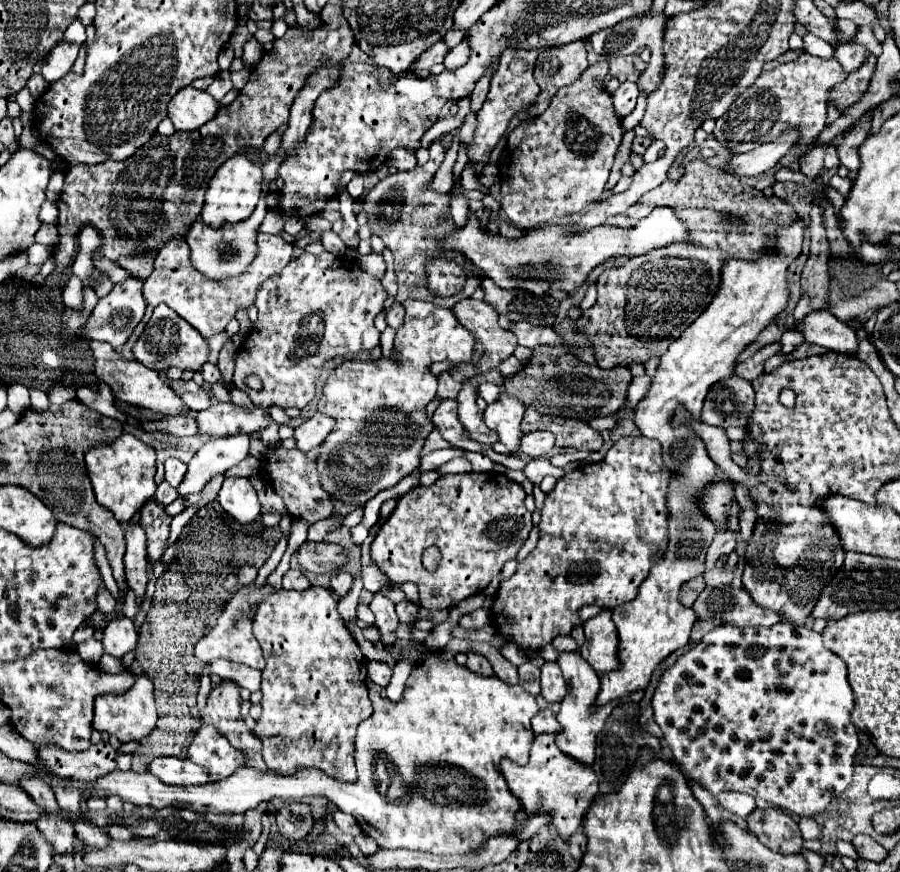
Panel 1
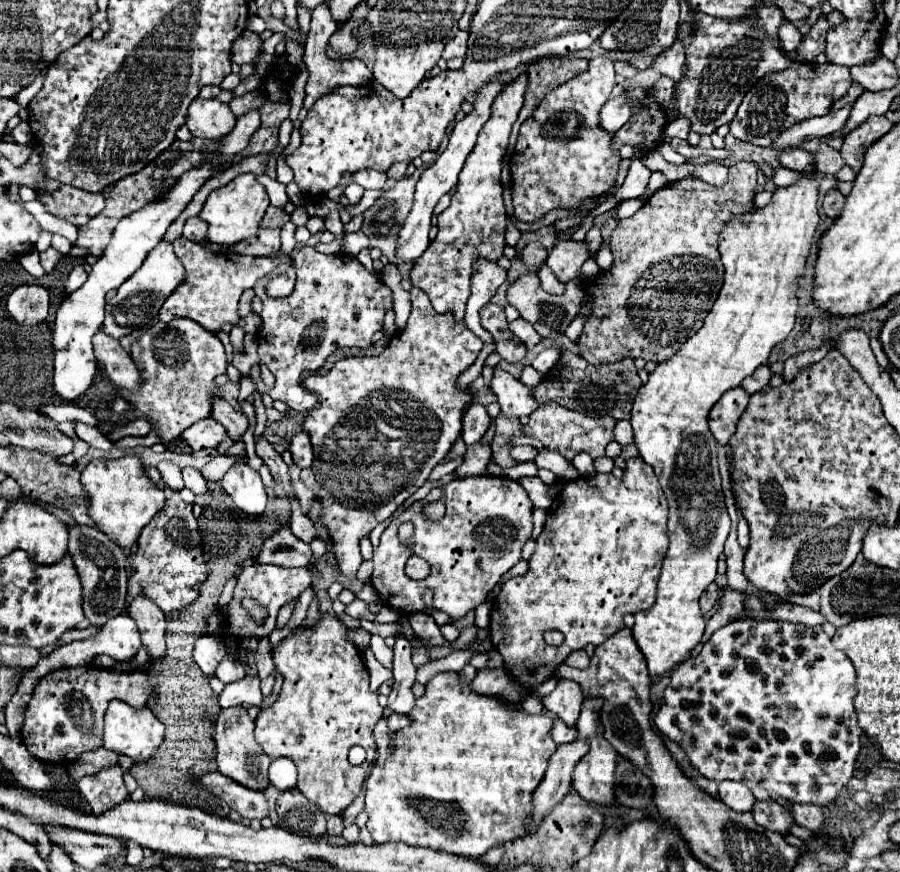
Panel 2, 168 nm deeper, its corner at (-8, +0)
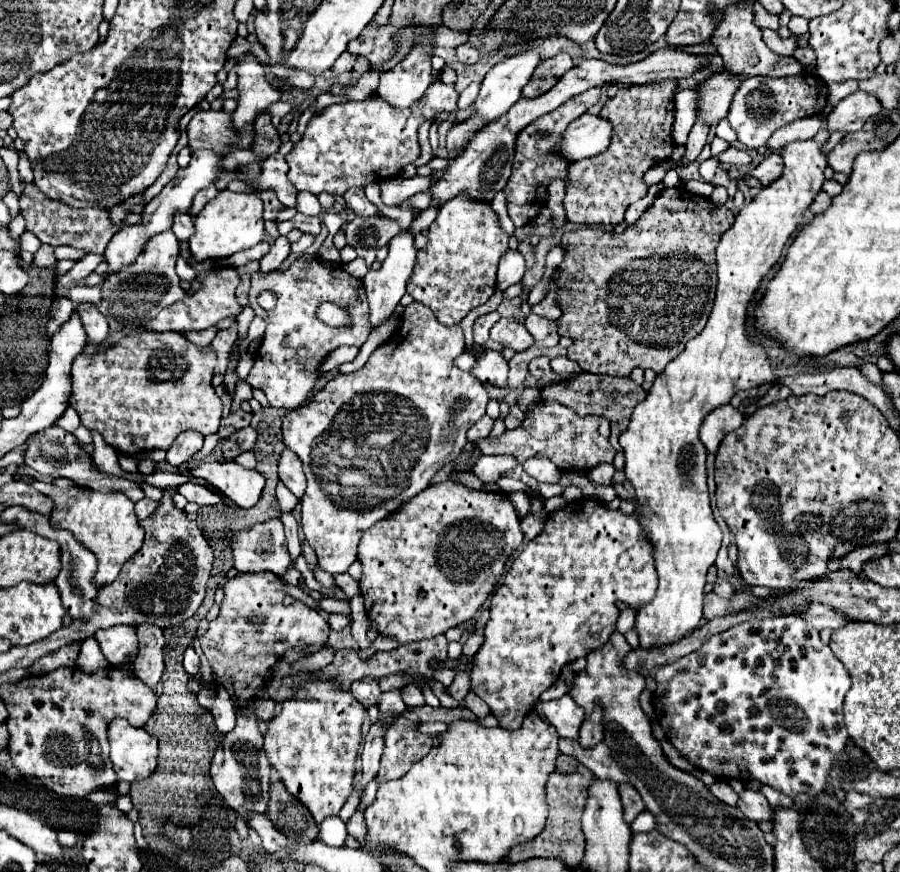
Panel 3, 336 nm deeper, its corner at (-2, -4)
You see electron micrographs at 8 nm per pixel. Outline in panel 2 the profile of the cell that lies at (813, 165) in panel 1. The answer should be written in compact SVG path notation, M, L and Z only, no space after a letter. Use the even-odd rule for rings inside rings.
M830 189L830 191L826 193L824 201L822 201L824 213L826 213L830 219L834 219L836 213L838 213L842 207L844 207L844 195L842 195L838 189Z

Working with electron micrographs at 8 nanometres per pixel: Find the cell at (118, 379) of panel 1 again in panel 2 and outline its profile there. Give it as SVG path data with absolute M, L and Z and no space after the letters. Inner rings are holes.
M102 329L94 335L92 343L94 343L94 355L104 365L108 379L118 389L136 391L136 387L140 387L140 371L132 363L130 355L122 351L120 343L110 335L106 335Z

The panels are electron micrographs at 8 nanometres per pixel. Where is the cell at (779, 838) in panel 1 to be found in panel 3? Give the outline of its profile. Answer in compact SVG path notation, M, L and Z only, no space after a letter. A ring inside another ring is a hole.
M746 789L746 791L740 795L738 809L746 815L746 819L750 819L750 821L754 821L754 823L768 821L768 819L774 817L774 809L772 809L770 803L764 799L764 795L758 793L758 791L752 791L752 789Z

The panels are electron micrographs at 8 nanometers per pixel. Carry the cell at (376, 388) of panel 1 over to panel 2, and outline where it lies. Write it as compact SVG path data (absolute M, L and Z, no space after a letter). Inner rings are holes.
M412 289L410 291L410 297L412 297L412 313L410 313L410 319L406 323L406 327L402 331L398 331L392 339L390 339L390 345L376 357L348 357L348 359L340 359L332 371L324 377L320 375L312 375L312 391L318 395L318 405L304 417L304 423L302 423L302 429L310 435L310 441L312 441L312 449L314 449L314 463L312 463L312 473L314 473L314 479L318 481L320 485L320 491L318 491L318 499L322 503L322 511L320 511L320 525L328 531L328 539L330 539L330 545L332 545L332 551L336 555L336 561L338 561L338 567L342 571L342 577L346 581L356 581L356 571L362 563L362 555L360 555L360 549L358 549L358 543L362 537L370 535L370 531L380 523L384 521L386 517L390 517L412 493L416 493L416 489L420 489L430 471L448 455L450 447L458 441L460 433L462 433L462 417L464 417L464 411L468 405L474 403L472 399L472 393L468 389L460 389L456 385L456 379L460 373L464 373L478 357L480 349L482 349L482 341L466 327L464 321L456 323L452 319L452 315L436 315L436 311L432 311L432 305L428 303L428 297L424 295L424 291L420 289Z

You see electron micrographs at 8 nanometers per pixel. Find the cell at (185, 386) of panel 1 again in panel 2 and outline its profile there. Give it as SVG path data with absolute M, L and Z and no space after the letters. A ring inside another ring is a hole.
M216 399L216 407L212 411L212 417L224 425L224 429L232 441L240 441L250 425L248 417L242 411L232 409L228 405L228 401L224 401L224 399Z

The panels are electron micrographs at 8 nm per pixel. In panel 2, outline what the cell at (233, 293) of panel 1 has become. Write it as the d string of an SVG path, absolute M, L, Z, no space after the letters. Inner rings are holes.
M184 237L176 239L174 251L182 265L186 267L188 279L164 301L158 317L164 323L170 323L176 317L186 317L196 323L200 323L204 329L216 333L224 323L236 325L240 321L238 315L238 299L244 289L254 287L256 279L268 275L274 267L280 263L290 263L290 257L284 259L270 259L270 257L248 257L248 255L238 255L234 251L224 251L224 253L212 253L202 249L198 243L192 243Z

